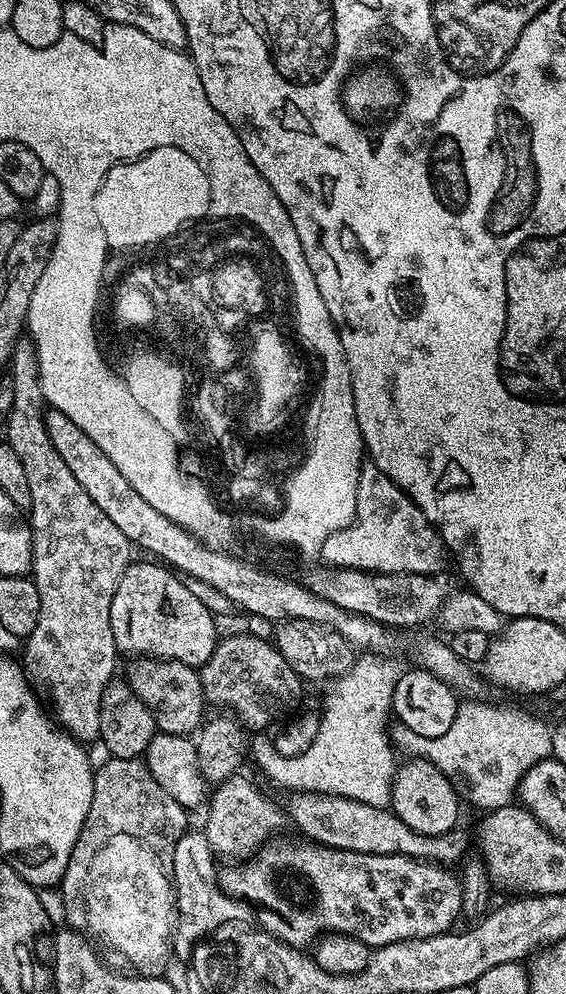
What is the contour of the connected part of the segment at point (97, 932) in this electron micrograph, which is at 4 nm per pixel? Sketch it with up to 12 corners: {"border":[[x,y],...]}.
{"border":[[140,758],[95,769],[58,888],[109,968],[163,977],[189,813]]}

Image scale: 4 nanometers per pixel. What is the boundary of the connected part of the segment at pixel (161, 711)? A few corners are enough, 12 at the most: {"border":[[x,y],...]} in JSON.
{"border":[[136,658],[126,679],[157,729],[195,733],[206,719],[191,664]]}

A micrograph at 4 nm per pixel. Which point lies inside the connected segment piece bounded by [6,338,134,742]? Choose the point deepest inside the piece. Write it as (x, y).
(78, 556)

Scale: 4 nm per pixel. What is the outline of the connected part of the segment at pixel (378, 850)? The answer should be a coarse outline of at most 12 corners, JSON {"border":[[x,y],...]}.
{"border":[[292,792],[299,835],[358,854],[445,866],[460,830],[423,836],[388,808]]}

